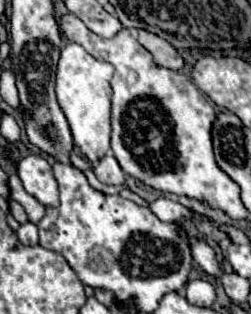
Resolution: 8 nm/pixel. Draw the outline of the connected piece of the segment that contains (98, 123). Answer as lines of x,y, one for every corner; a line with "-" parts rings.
70,43
62,49
58,69
56,69
56,97
60,103
60,109
64,111
70,133
74,139
74,145
88,161
98,161
106,155
110,149
111,135
111,102
110,77
114,73
114,67
106,61
94,59
90,53
86,53
84,47

